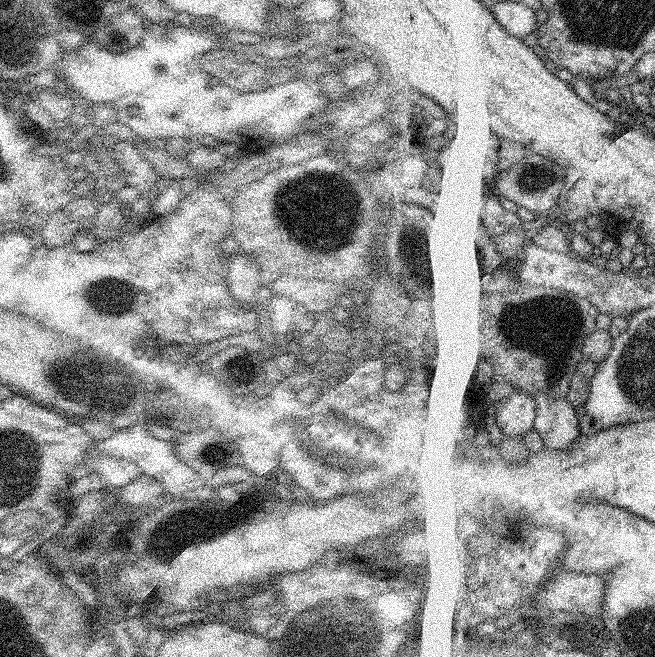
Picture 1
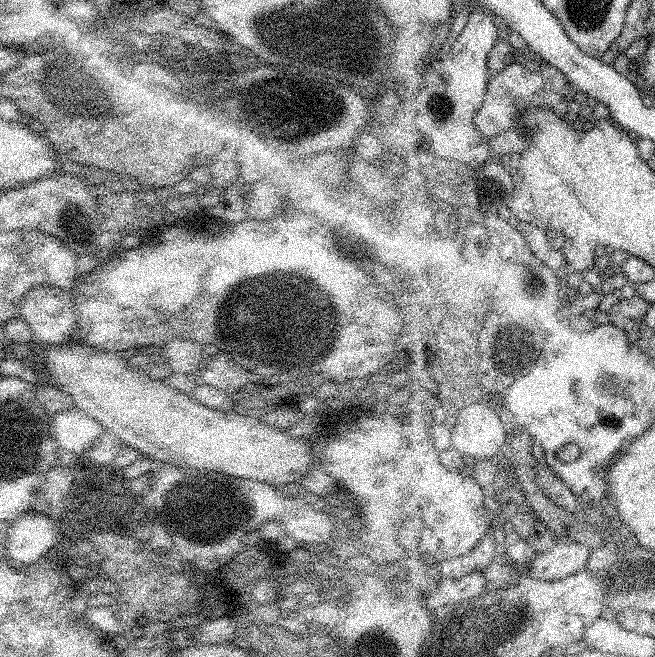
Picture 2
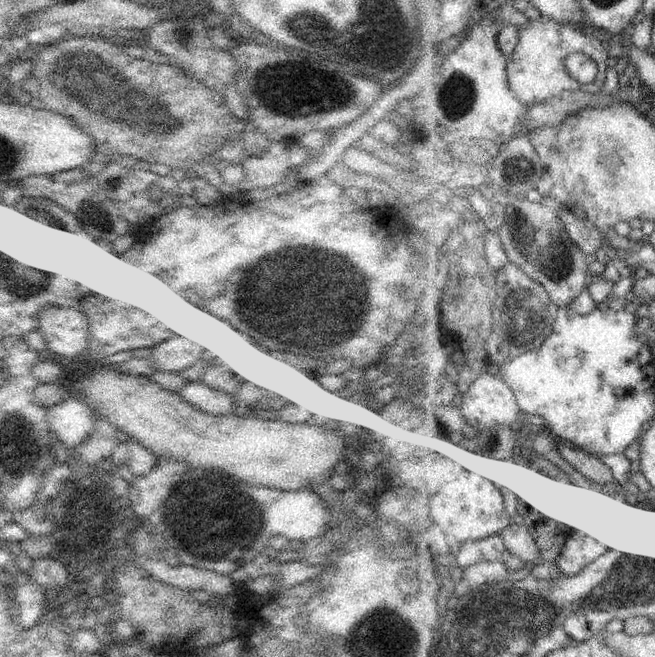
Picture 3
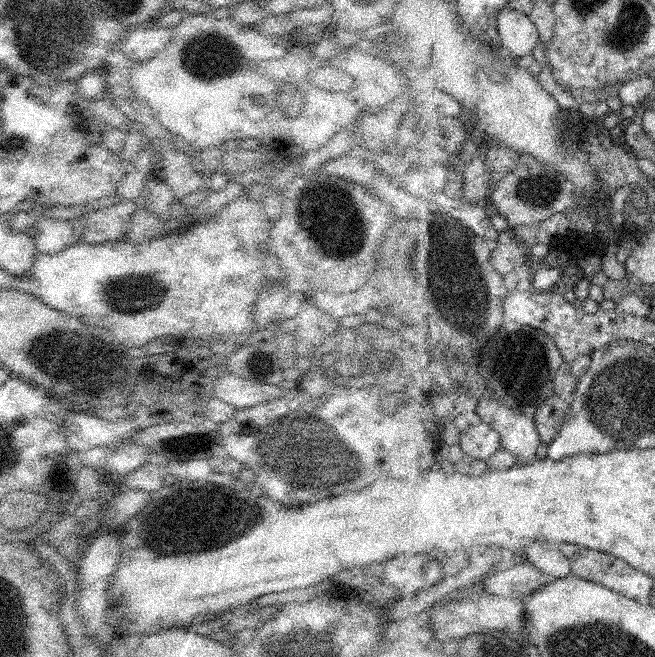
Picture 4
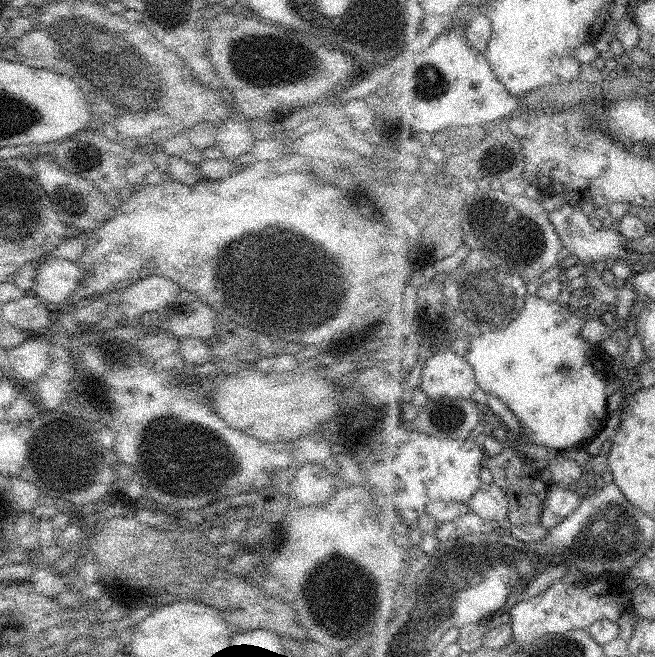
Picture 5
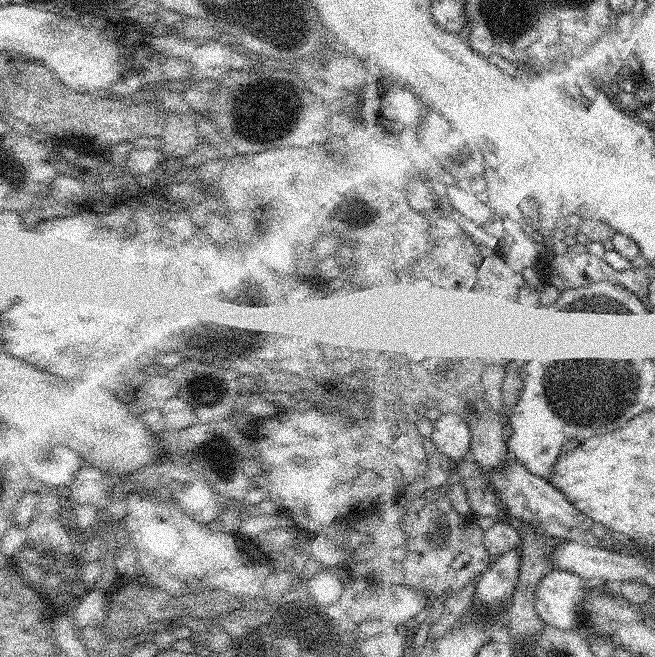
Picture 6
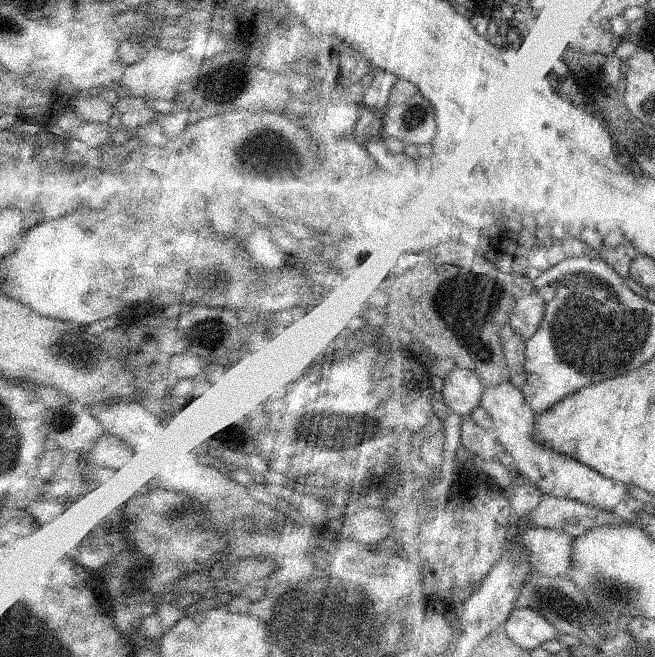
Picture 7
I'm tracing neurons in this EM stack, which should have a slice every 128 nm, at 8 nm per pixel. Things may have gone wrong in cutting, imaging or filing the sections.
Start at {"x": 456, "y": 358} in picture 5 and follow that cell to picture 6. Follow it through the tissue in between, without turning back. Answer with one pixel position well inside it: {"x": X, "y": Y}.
{"x": 452, "y": 434}

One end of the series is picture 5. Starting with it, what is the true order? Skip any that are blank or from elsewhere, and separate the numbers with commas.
5, 3, 2, 6, 7, 1, 4

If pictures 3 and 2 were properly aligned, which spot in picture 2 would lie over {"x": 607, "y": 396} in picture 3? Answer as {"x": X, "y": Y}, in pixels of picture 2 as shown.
{"x": 592, "y": 427}

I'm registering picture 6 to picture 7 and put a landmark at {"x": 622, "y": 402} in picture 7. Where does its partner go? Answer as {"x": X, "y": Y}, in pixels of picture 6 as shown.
{"x": 613, "y": 456}

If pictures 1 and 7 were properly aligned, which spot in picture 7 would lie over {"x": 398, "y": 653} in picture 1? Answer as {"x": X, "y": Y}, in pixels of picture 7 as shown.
{"x": 385, "y": 629}

